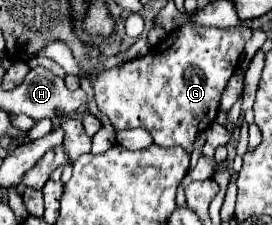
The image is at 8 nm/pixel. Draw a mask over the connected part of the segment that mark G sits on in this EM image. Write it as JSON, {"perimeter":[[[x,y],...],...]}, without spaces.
{"perimeter":[[[187,23],[185,27],[179,27],[177,33],[171,31],[165,37],[165,41],[155,45],[145,57],[139,57],[119,67],[113,67],[109,71],[103,71],[97,77],[91,77],[85,73],[85,77],[95,89],[95,101],[101,115],[107,117],[115,129],[143,127],[151,133],[157,145],[183,147],[183,151],[191,155],[197,131],[205,131],[217,117],[221,93],[227,81],[231,79],[231,75],[235,73],[235,67],[239,63],[239,57],[249,37],[251,37],[249,27],[217,29],[217,27],[197,27]]]}

